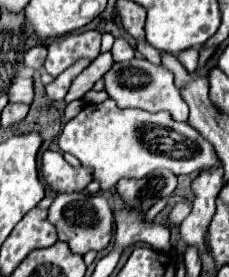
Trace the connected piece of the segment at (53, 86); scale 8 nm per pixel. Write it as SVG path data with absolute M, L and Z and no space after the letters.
M78 60L76 64L72 64L72 68L64 70L58 78L54 78L54 82L50 82L50 84L46 86L46 96L48 96L50 100L54 100L54 102L62 102L64 96L66 96L66 92L68 92L68 88L70 88L70 84L72 84L72 80L74 80L88 64L90 64L88 60Z

